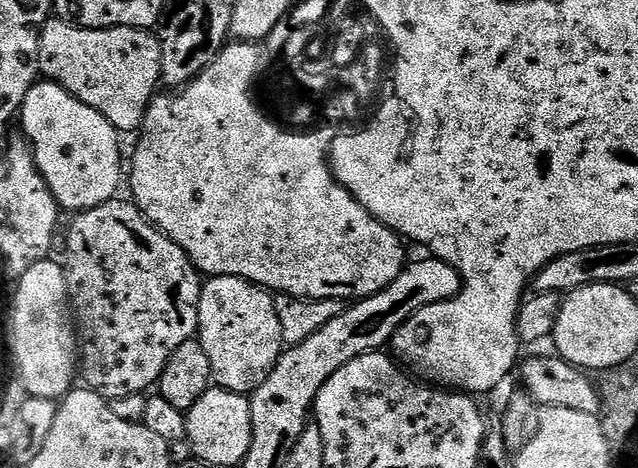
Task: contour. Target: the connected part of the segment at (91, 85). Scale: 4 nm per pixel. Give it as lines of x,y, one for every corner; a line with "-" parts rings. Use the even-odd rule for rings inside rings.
71,20
48,21
38,29
40,73
94,107
121,134
135,134
144,124
148,104
161,88
160,38
147,29
84,29

